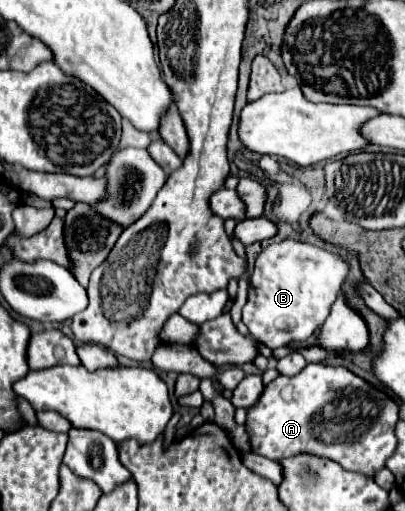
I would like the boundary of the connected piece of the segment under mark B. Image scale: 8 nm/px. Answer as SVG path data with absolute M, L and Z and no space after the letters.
M295 239L271 243L255 261L249 297L243 307L243 323L257 341L271 349L307 341L327 319L331 301L339 295L347 275L349 263L339 253Z

